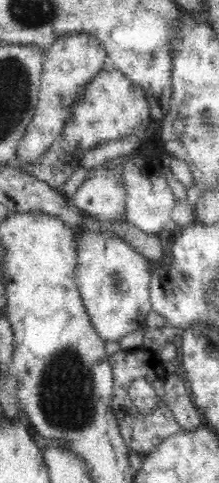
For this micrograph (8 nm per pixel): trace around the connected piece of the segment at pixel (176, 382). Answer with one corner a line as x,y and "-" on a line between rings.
169,374
164,384
165,396
160,400
171,409
176,422
182,430
194,431
203,424
203,417
197,411
195,403
191,398
191,391
183,377

